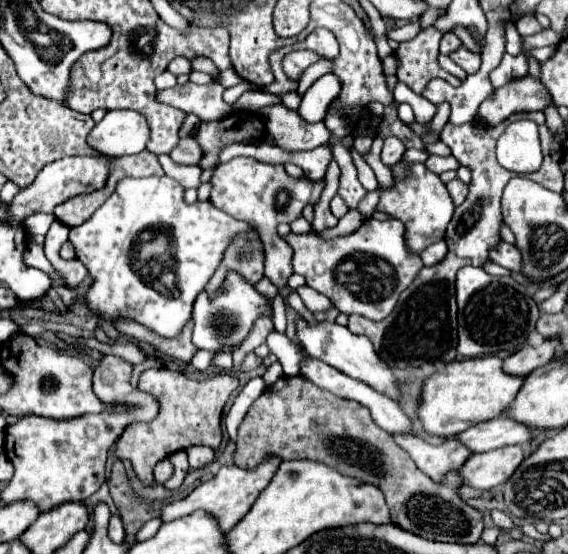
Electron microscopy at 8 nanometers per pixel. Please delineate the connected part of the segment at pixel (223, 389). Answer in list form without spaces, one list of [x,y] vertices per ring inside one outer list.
[[[153,367],[143,371],[139,377],[139,389],[157,399],[159,413],[153,421],[135,423],[123,431],[117,445],[117,457],[129,459],[139,479],[149,485],[153,483],[155,463],[169,457],[171,453],[179,449],[189,449],[193,445],[209,445],[217,449],[223,439],[221,413],[237,385],[237,377],[227,373],[219,373],[207,381],[195,381],[169,367]]]

